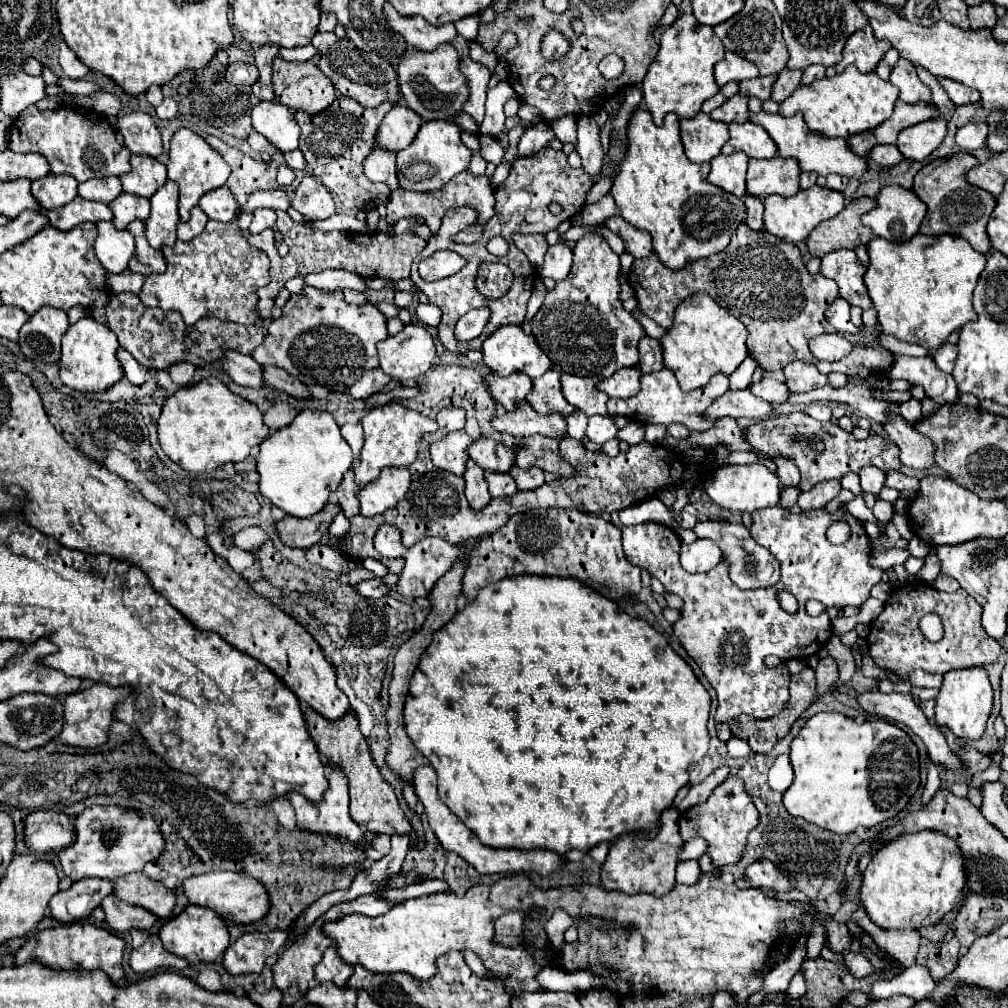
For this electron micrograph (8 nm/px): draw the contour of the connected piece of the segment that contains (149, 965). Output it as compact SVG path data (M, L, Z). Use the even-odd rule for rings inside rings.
M151 933L149 939L139 949L133 949L129 965L135 973L147 973L147 971L157 971L157 969L183 971L189 963L187 963L187 959L171 955L169 951L165 951L157 933Z

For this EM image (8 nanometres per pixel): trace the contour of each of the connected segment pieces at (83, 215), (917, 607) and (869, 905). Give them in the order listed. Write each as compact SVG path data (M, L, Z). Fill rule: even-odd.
M75 197L71 203L65 203L63 207L51 209L45 213L49 217L49 223L61 231L67 231L83 221L111 221L111 209L99 201L87 201L83 197Z
M921 581L897 585L891 591L883 611L871 623L867 643L875 665L897 675L909 675L915 669L923 669L927 673L947 673L951 669L989 665L1001 655L999 641L989 637L981 625L979 603L967 591L959 589L957 593L941 593ZM925 613L939 613L943 619L945 635L937 643L927 641L919 631L917 623Z
M939 831L903 833L873 855L863 873L861 903L869 919L883 929L921 929L961 903L965 885L963 853L953 839Z

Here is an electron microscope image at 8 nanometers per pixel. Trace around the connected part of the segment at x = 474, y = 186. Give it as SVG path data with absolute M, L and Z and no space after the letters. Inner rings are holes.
M463 171L463 175L451 179L451 183L447 183L441 189L431 191L431 193L415 193L415 191L407 191L407 189L401 189L401 187L395 189L391 193L391 197L389 197L387 217L385 219L387 219L387 223L397 223L403 217L421 217L421 219L425 219L431 233L435 235L439 231L439 227L441 227L441 219L443 219L447 209L467 205L467 207L475 209L479 213L479 217L477 217L477 221L473 225L465 227L461 233L455 235L455 243L475 243L475 241L481 239L485 223L493 217L493 209L495 209L495 195L493 193L495 191L491 187L491 181L485 175L473 175L469 171Z

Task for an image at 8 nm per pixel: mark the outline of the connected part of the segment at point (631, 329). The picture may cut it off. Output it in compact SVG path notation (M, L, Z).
M587 233L581 237L573 249L573 269L567 279L559 281L555 289L547 291L547 297L533 317L531 331L537 339L537 343L543 347L543 351L551 357L555 367L559 367L565 373L573 375L601 375L609 377L621 367L635 367L639 363L637 343L645 335L645 329L633 319L629 311L623 309L619 299L619 275L621 275L621 263L619 255L611 251L609 243L605 243L603 237L597 233Z

